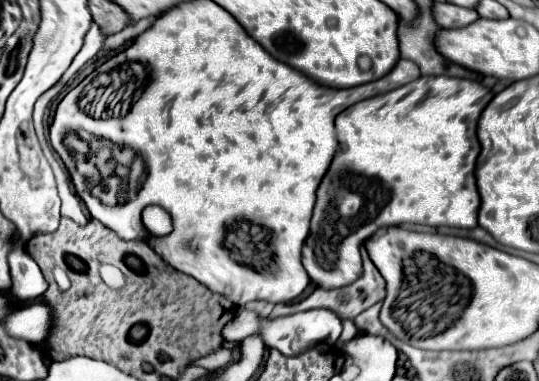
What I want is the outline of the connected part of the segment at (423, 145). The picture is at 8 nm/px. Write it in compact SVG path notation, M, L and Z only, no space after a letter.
M421 76L421 78L413 80L411 84L405 84L401 88L391 90L391 92L379 94L375 98L367 98L363 102L357 102L357 104L349 106L347 110L343 110L335 118L337 140L341 146L337 148L337 152L329 164L329 170L317 188L317 202L315 202L313 216L311 216L311 230L309 230L309 236L303 244L303 266L309 274L309 278L317 286L333 290L333 288L353 284L353 280L357 280L363 272L361 254L359 254L361 244L383 226L399 226L405 222L427 224L427 226L435 226L435 228L437 226L453 226L453 228L475 228L477 226L477 212L479 212L481 200L479 200L479 192L477 192L477 184L475 184L475 160L477 160L481 148L479 148L475 128L477 128L477 120L479 120L483 108L489 104L491 98L493 98L491 90L479 82L473 82L473 80L461 80L461 78L449 78L449 76Z

